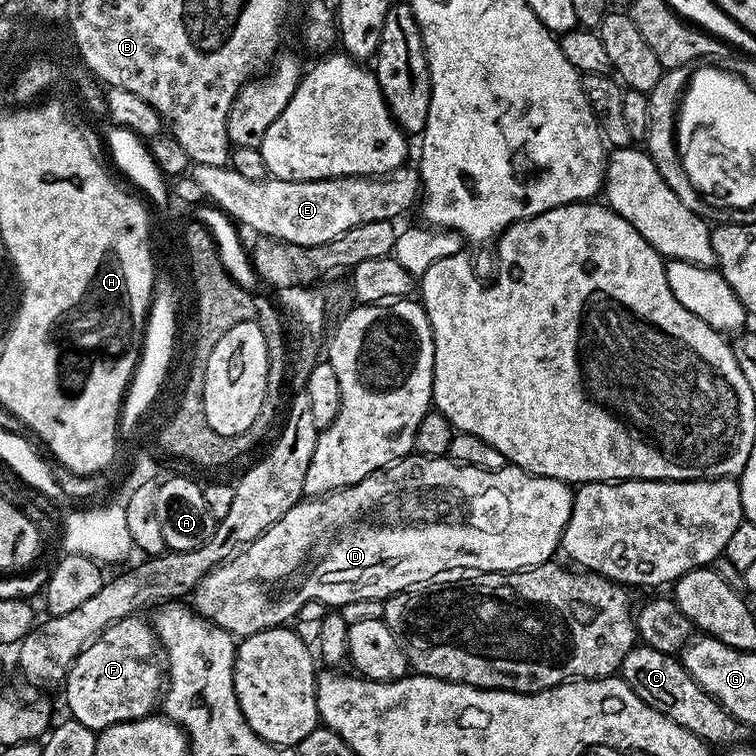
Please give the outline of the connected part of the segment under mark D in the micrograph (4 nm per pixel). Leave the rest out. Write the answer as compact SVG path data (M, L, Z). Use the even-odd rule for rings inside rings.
M409 454L395 464L389 464L386 468L379 468L371 472L362 482L351 484L345 488L339 488L337 492L330 492L327 496L319 498L304 498L294 505L274 526L270 526L261 536L254 538L241 548L232 559L225 564L219 564L212 569L206 578L191 593L190 600L200 615L206 617L211 624L216 624L222 630L232 633L233 637L243 638L261 632L267 628L278 628L289 623L288 619L299 617L302 606L311 600L322 602L325 606L343 606L350 602L362 602L363 600L385 601L388 597L399 592L409 591L417 586L423 586L433 578L440 578L443 572L451 568L472 568L473 573L478 572L519 572L526 568L533 568L539 564L549 563L552 556L561 547L566 522L572 513L573 485L558 478L546 478L545 476L531 476L526 470L515 466L505 466L498 470L486 470L475 468L465 464L457 464L455 460L449 460L443 456L421 456Z

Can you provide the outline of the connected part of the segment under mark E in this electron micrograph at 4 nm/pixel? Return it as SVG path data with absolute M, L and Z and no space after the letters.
M192 164L190 179L202 186L205 197L225 216L236 222L241 220L246 227L261 232L261 237L271 238L282 245L301 250L322 246L332 239L338 239L344 231L362 226L363 223L395 221L396 216L402 215L412 203L412 207L417 203L422 192L420 173L411 166L395 168L382 176L338 176L331 180L251 180L242 178L242 174L238 174L238 170L231 166Z

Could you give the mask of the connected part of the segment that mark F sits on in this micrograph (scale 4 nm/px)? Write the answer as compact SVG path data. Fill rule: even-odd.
M133 614L111 624L101 636L97 636L92 643L84 647L82 654L78 654L78 658L72 664L71 668L67 669L66 676L68 676L68 681L64 684L64 700L68 703L67 715L73 720L82 722L82 726L86 726L92 732L101 732L106 726L114 726L118 722L130 722L143 716L153 715L155 708L152 707L155 704L157 707L158 701L161 699L162 689L166 684L166 668L162 663L162 649L156 639L156 631L152 629L151 623L147 619L143 620L142 617L143 615Z

